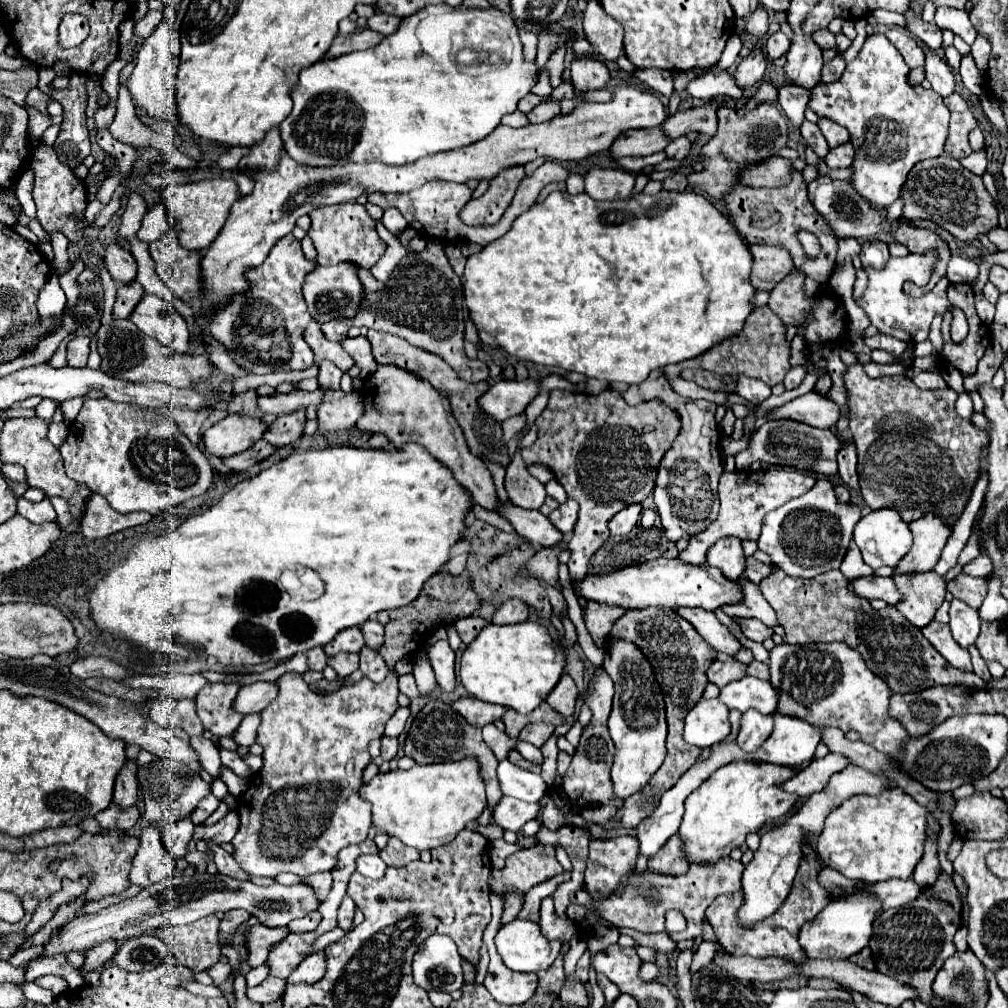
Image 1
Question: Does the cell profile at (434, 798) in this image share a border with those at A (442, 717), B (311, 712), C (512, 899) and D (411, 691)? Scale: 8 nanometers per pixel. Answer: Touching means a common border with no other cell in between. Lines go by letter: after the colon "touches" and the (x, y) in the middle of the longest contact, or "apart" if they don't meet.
A: touches (459, 760)
B: touches (365, 801)
C: apart
D: apart

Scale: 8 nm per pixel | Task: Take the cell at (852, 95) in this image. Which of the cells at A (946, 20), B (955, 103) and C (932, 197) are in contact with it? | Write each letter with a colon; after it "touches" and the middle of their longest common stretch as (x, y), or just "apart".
A: apart
B: touches (946, 105)
C: touches (913, 166)

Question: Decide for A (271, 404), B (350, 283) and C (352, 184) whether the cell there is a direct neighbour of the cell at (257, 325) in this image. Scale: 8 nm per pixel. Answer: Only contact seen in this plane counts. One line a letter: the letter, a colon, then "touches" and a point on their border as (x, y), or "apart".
A: apart
B: touches (302, 293)
C: touches (245, 274)

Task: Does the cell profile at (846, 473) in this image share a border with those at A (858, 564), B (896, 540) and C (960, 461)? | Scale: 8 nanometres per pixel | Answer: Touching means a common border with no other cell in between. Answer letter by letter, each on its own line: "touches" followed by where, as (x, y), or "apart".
A: apart
B: apart
C: touches (856, 466)

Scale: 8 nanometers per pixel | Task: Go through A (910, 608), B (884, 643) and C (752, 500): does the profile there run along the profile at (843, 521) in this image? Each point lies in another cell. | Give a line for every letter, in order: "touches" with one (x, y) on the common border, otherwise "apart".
A: apart
B: touches (802, 577)
C: touches (781, 506)

